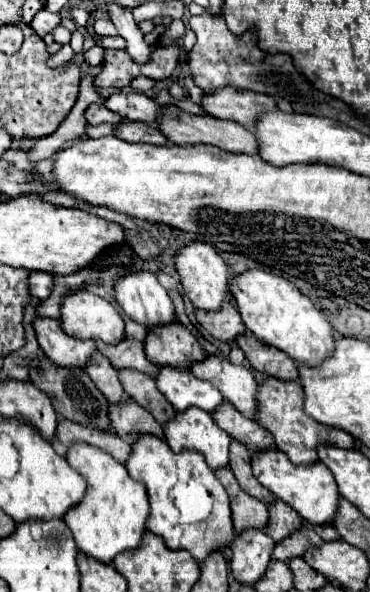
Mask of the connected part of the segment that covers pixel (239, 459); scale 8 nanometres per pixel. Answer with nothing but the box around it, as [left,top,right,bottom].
[230,439,274,503]

